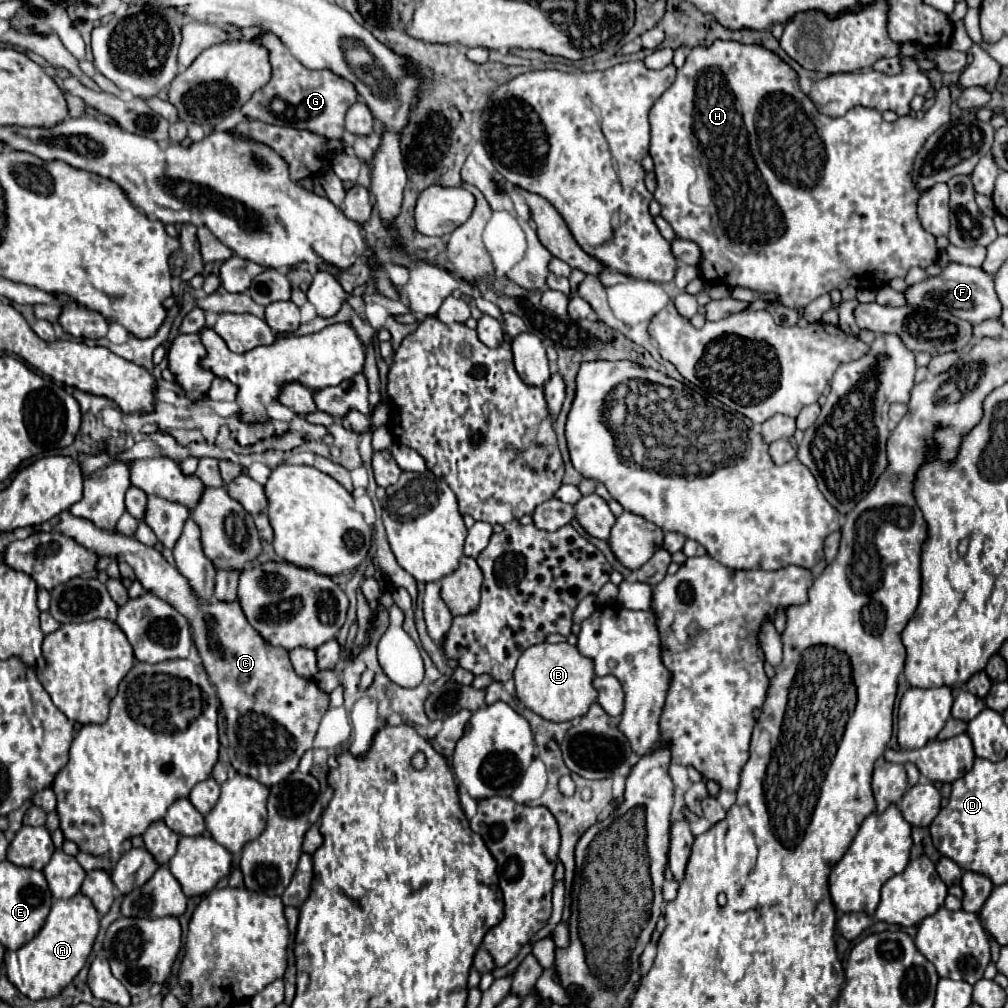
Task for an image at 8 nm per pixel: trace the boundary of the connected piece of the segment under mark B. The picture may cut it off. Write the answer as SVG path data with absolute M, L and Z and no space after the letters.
M567 642L561 644L535 644L527 648L515 668L513 680L517 698L535 714L551 722L569 722L587 714L587 708L597 700L597 692L591 684L595 678L591 660L579 654L579 650Z

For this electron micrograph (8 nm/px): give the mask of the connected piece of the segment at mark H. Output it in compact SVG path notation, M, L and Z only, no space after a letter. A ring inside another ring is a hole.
M717 40L711 48L693 48L683 64L683 68L677 70L675 82L663 92L663 96L653 104L649 112L651 122L651 158L655 162L655 174L657 174L657 190L655 200L661 204L661 216L671 224L677 238L691 240L699 244L701 248L701 260L697 264L701 278L707 284L723 284L727 288L749 288L753 292L773 292L777 296L775 302L793 308L801 312L809 302L815 298L829 294L831 290L845 290L849 284L855 284L861 288L879 288L893 278L905 278L911 266L929 268L939 258L939 250L935 246L935 236L923 230L919 218L917 218L917 200L919 192L911 188L911 164L921 150L923 142L943 124L949 122L949 90L941 88L937 92L937 100L931 106L931 110L919 120L901 116L897 122L885 122L879 112L871 108L851 108L845 116L831 118L821 114L811 98L801 92L797 74L791 66L779 60L773 52L765 50L763 46L745 46L735 44L733 40L721 42ZM701 166L709 180L699 182L697 180L697 168Z

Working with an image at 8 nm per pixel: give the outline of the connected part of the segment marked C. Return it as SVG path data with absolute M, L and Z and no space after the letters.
M67 510L35 528L71 536L99 556L125 560L135 570L137 580L147 592L165 600L187 618L193 642L197 646L205 672L217 690L221 710L227 718L229 758L239 774L251 776L265 786L273 786L297 770L301 756L313 748L313 738L317 734L319 722L329 708L329 694L323 692L315 684L315 680L301 678L293 670L287 650L269 644L247 622L239 600L201 600L193 592L189 580L175 566L171 566L161 556L161 552L137 542L135 538L103 532L89 520L71 516Z

